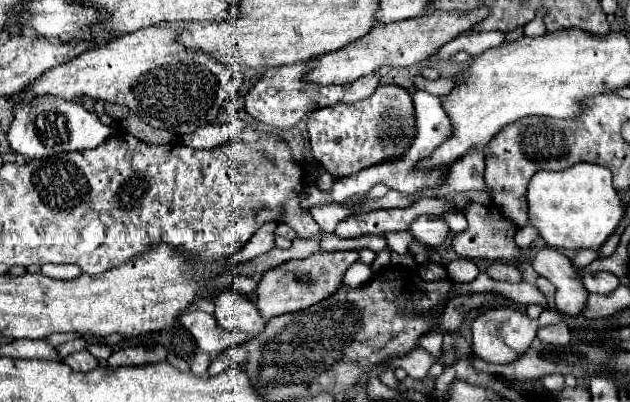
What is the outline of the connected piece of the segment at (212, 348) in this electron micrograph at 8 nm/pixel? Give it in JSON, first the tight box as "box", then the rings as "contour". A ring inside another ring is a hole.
{"box":[179,311,247,355],"contour":[[[187,311],[185,315],[179,317],[179,321],[195,337],[199,349],[211,355],[219,355],[227,347],[239,345],[247,339],[245,333],[239,333],[239,331],[229,333],[229,331],[219,329],[215,323],[215,317],[203,311]]]}

